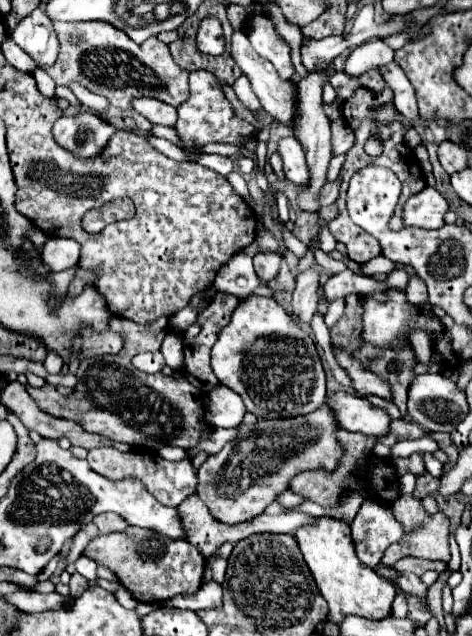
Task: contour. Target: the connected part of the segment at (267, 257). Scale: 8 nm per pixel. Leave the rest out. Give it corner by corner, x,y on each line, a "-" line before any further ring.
259,251
253,257
253,263
255,263
255,271
263,279
263,283
269,283
279,273
281,257
277,253
271,253
271,251

